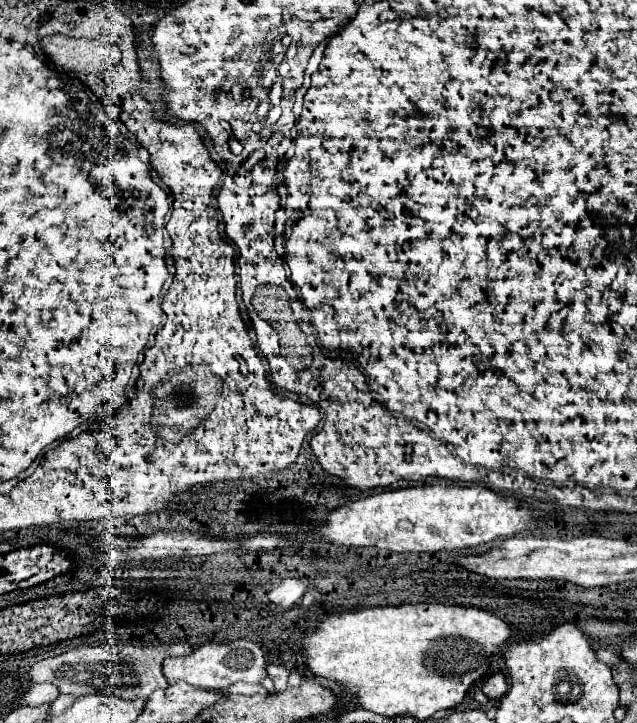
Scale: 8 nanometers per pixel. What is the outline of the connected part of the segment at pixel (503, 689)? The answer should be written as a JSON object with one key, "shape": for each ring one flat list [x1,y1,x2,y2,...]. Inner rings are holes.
{"shape":[[495,673,483,683,481,689,489,699,501,699,507,693,507,679,503,673]]}

